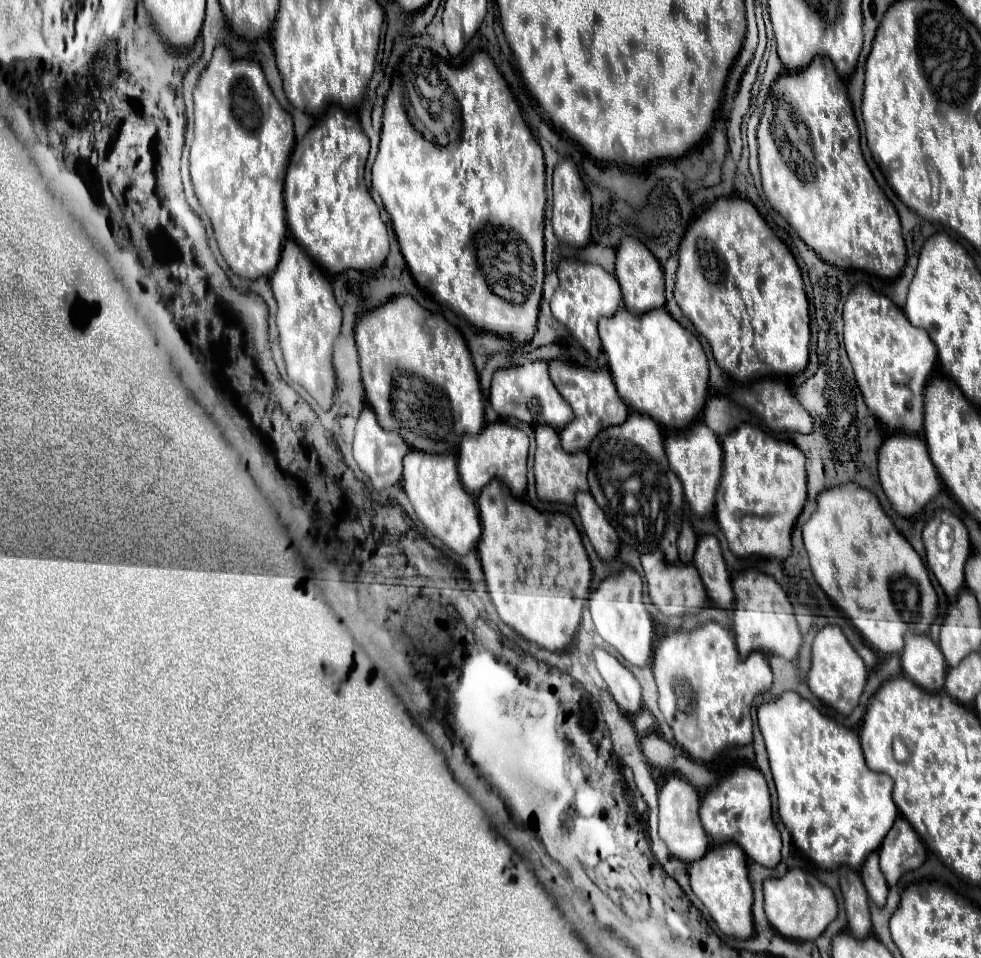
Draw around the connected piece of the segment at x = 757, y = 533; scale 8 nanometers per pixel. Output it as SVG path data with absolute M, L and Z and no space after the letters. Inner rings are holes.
M750 423L724 435L722 451L724 473L716 493L716 519L730 551L738 557L760 555L784 561L792 551L792 527L806 503L804 453Z

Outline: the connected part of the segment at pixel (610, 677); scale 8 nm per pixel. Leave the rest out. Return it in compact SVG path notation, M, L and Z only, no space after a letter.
M596 649L594 659L596 659L596 667L598 667L602 679L606 681L618 707L628 717L634 717L642 709L638 679L614 655L610 655L604 649Z

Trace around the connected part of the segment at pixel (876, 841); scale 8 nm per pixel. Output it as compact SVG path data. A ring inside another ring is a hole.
M786 691L776 701L764 703L758 709L758 723L766 741L770 769L778 791L778 811L790 829L794 845L822 869L848 865L854 871L860 871L866 857L880 847L884 833L888 833L898 817L896 803L892 801L892 779L886 773L868 769L860 749L860 739L852 729L824 717L798 693Z

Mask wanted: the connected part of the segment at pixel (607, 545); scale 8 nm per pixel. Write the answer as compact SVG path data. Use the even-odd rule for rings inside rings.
M576 493L576 509L582 519L582 527L596 549L598 557L604 561L610 561L618 553L618 535L614 527L606 521L602 509L596 505L594 497L590 493Z

